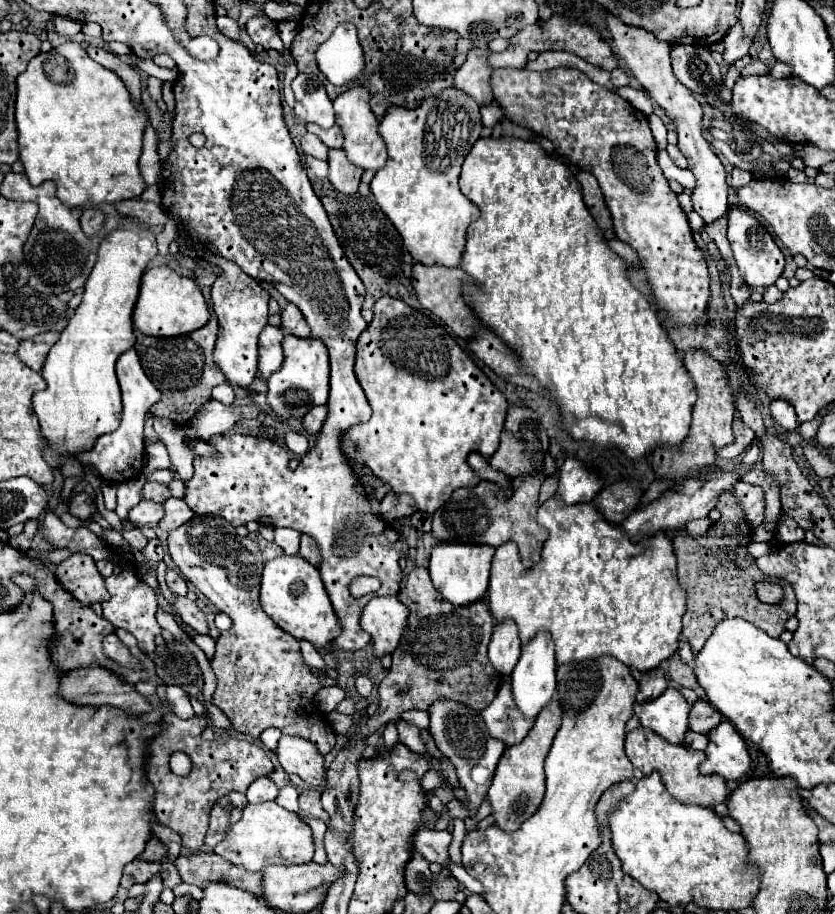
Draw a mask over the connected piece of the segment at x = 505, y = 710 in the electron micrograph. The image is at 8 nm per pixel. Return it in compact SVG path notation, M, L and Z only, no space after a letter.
M510 679L502 683L494 701L480 711L480 717L484 725L488 725L488 733L492 735L492 739L502 741L506 747L520 743L534 723L524 719L522 713L516 709L510 691Z

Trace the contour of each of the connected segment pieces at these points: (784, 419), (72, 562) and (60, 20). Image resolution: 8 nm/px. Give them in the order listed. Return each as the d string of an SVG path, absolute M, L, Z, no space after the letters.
M776 399L776 401L770 403L770 417L784 431L794 431L800 425L800 421L798 421L798 417L794 413L794 407L784 399Z
M74 553L64 559L56 567L56 581L84 605L108 601L102 575L98 573L94 559L84 553Z
M60 15L52 17L52 25L54 25L56 35L64 37L64 39L72 39L76 33L82 31L82 23L80 21L72 21L72 19L60 17Z

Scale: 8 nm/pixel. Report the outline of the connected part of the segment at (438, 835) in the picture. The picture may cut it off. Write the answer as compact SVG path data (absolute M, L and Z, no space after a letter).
M416 829L412 835L412 849L420 853L430 863L444 865L448 861L448 845L452 841L452 833L448 831L430 831L430 829Z

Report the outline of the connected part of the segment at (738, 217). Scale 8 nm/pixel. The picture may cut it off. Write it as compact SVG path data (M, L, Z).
M730 209L728 211L728 241L732 245L736 267L738 267L740 275L748 287L766 289L768 285L772 285L782 275L782 269L784 269L782 251L778 249L778 245L770 237L770 233L758 223L758 219L744 213L742 209Z

